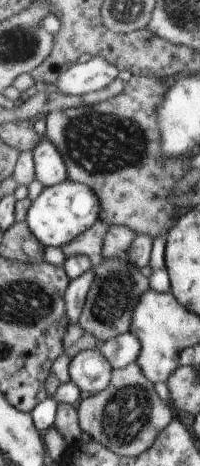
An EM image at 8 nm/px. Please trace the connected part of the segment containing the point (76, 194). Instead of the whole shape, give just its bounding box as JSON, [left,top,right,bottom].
[28,179,103,248]

